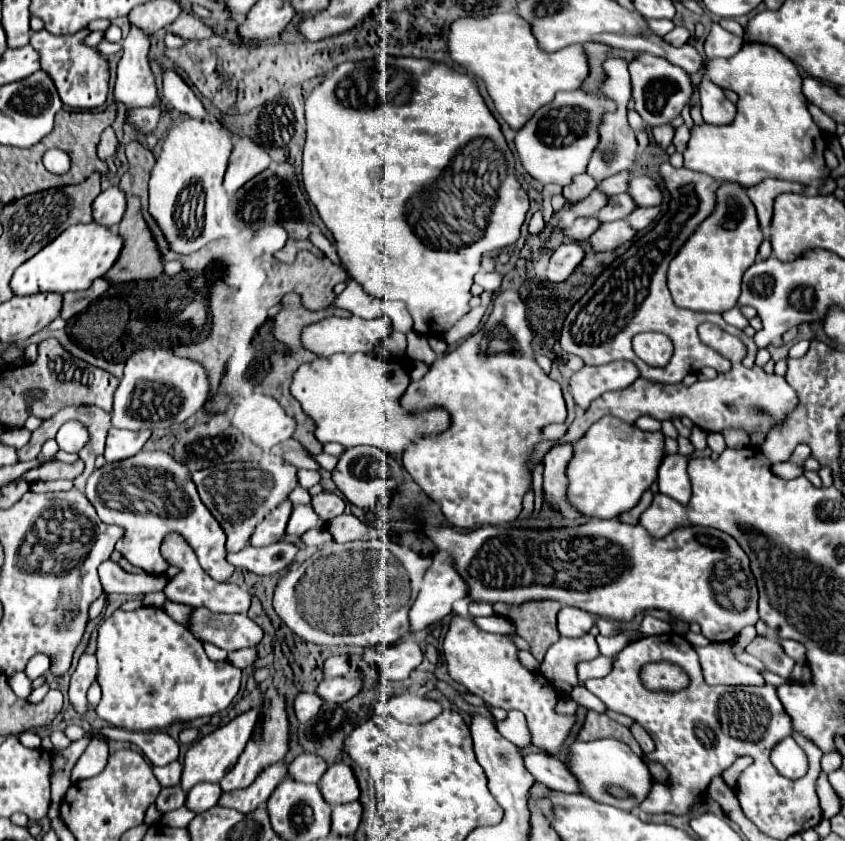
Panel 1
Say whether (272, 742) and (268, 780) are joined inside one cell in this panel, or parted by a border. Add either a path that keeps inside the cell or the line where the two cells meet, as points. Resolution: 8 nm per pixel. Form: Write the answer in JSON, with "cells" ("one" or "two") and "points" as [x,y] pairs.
{"cells":"two","points":[[222,794],[246,789],[257,780],[258,774],[262,770],[268,769],[273,763],[283,760]]}

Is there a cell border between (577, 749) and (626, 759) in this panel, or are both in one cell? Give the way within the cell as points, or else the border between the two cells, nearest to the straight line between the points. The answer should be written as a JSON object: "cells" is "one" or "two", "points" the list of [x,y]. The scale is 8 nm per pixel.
{"cells":"one","points":[[587,759]]}

